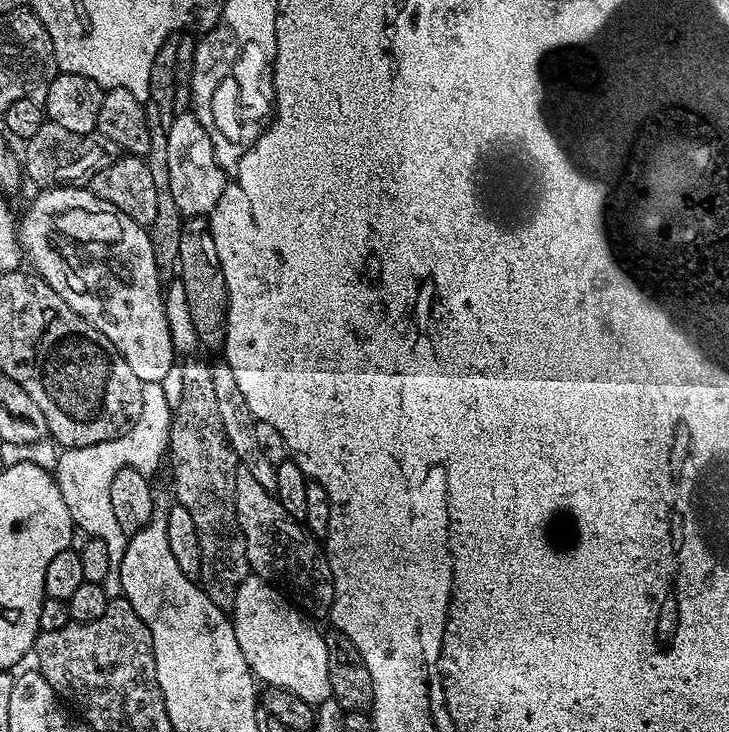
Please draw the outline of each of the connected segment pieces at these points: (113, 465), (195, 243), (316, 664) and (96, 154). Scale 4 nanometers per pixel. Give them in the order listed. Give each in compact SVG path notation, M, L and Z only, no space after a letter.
M143 419L134 422L134 426L122 438L114 438L110 442L98 442L94 446L81 448L65 448L59 454L54 467L54 475L58 490L62 490L62 502L66 502L66 510L70 510L70 518L77 529L80 528L89 537L96 537L106 542L110 554L110 566L103 582L109 599L119 599L122 595L120 567L124 551L128 545L129 533L118 526L114 519L114 510L110 506L110 482L114 482L114 474L123 468L133 468L143 476L151 477L160 463L165 463L168 455L168 439L171 423L147 424Z
M189 216L182 226L182 239L178 241L178 269L180 268L180 288L184 291L184 304L188 307L188 320L192 323L192 332L200 339L200 344L204 348L223 349L226 330L228 329L228 291L226 290L226 278L222 274L222 262L218 258L218 246L214 246L214 234L211 223L203 216Z
M248 575L242 586L238 586L230 619L242 658L246 658L248 671L257 681L264 683L265 680L265 685L298 694L298 698L313 706L331 697L325 633L316 629L312 625L315 623L276 585L261 576Z
M45 122L42 130L34 134L24 145L22 151L22 168L36 186L53 185L60 178L59 183L64 186L73 182L80 182L83 178L91 178L95 172L101 172L106 166L114 163L122 155L122 149L110 142L102 133L95 131L90 134L74 134L74 130L66 130L62 126Z

